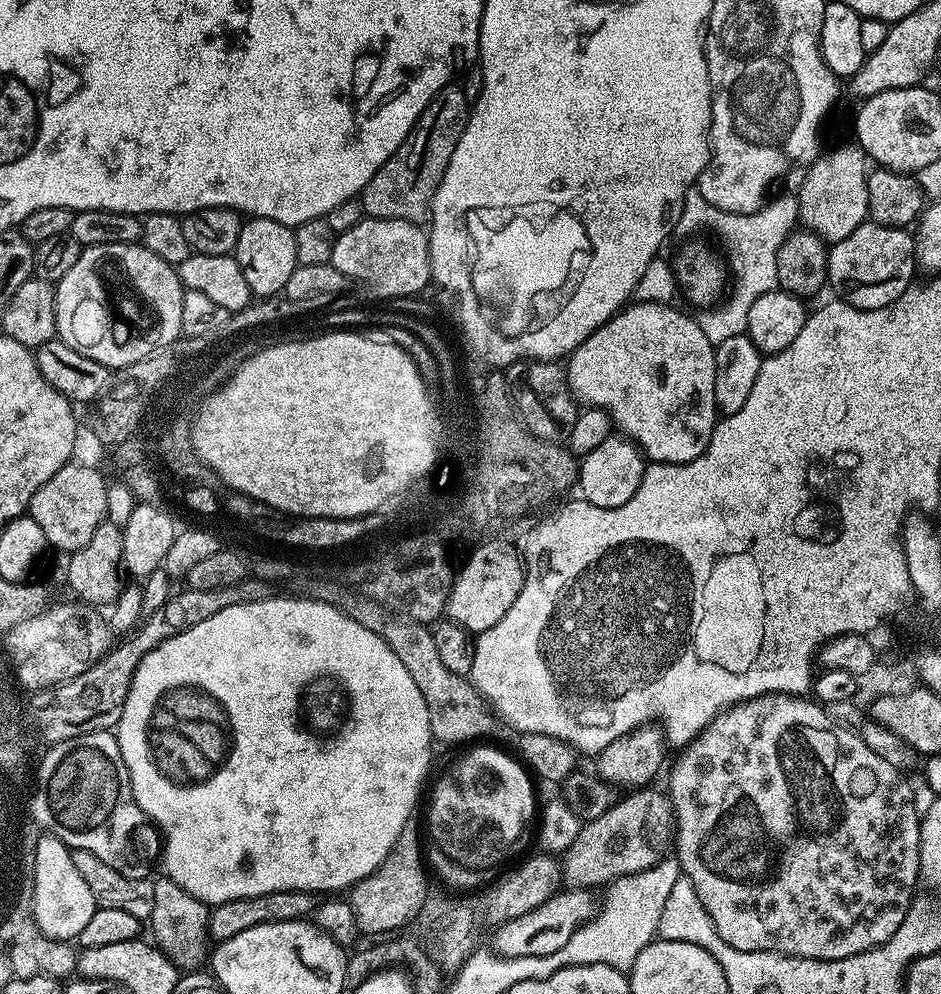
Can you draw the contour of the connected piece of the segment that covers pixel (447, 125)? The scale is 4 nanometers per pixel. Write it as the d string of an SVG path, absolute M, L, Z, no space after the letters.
M460 86L443 88L422 110L418 122L412 128L411 134L398 146L398 150L387 160L370 178L362 193L363 211L373 220L405 220L411 224L423 225L432 215L432 206L437 199L436 191L442 178L448 175L450 158L454 158L454 150L462 138L468 125L470 102L464 96L464 89Z

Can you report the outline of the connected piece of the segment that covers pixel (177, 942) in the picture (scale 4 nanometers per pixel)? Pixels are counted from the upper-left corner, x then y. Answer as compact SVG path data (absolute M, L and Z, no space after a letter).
M158 878L152 880L154 886L154 910L150 927L152 927L151 939L157 948L175 962L176 967L181 970L196 970L201 967L200 963L205 963L206 953L209 951L210 942L205 936L208 922L209 905L204 904L198 898L194 898L194 894L186 894L186 890L182 890L182 886L178 886L178 882L167 878Z

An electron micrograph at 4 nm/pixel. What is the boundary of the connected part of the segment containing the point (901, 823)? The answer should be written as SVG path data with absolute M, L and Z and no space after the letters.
M773 694L733 704L714 717L683 749L684 757L673 768L666 791L676 811L675 859L680 862L681 873L694 882L694 890L698 890L698 898L702 898L702 906L706 906L722 942L734 946L734 950L747 952L781 952L783 956L811 960L841 960L879 948L890 939L894 930L898 930L898 926L902 926L902 918L906 918L909 908L913 907L916 880L921 879L921 813L918 808L916 812L916 796L908 785L909 777L885 759L878 758L860 734L852 733L843 723L826 718L823 707L809 700Z

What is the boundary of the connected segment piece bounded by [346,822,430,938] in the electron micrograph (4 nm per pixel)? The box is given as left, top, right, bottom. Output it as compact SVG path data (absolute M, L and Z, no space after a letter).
M410 822L402 826L402 834L398 834L386 859L369 876L353 884L347 893L346 899L348 905L352 907L357 933L364 935L365 932L368 936L374 936L370 938L380 938L376 936L382 935L383 932L392 932L395 928L403 929L405 925L411 924L416 916L421 915L423 900L427 898L430 891L424 872L426 873L426 864L422 859L422 852L420 856L420 836L416 833L415 823Z

